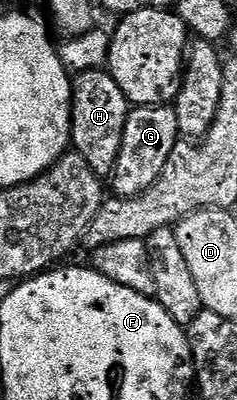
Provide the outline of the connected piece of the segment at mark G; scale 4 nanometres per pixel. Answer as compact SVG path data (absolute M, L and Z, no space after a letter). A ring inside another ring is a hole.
M143 104L134 107L123 130L123 146L117 164L113 167L111 183L118 197L132 198L145 192L163 174L171 150L179 143L179 120L176 110L169 104Z

